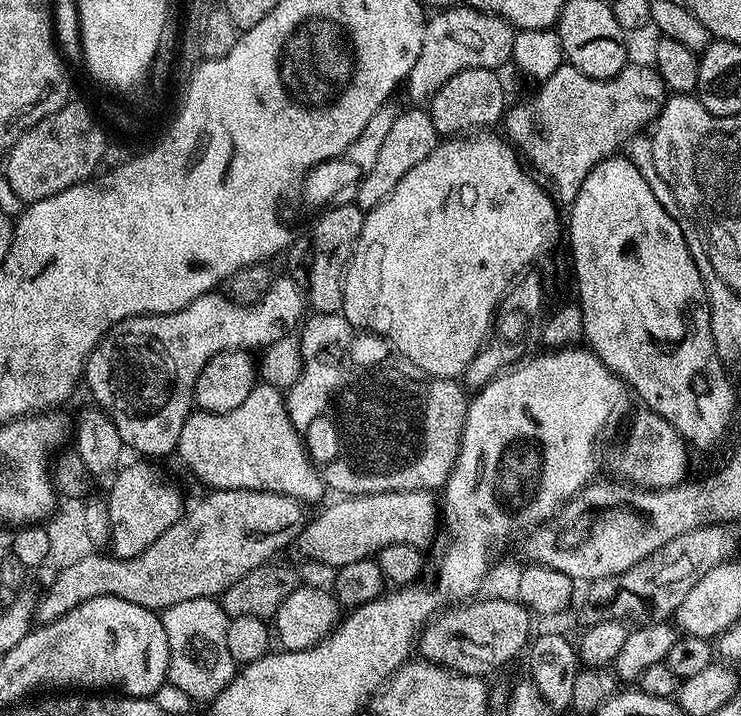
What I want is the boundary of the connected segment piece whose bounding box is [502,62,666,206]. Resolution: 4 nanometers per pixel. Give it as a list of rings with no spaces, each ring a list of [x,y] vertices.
[[[564,62],[554,74],[542,81],[539,88],[540,93],[537,96],[507,109],[502,128],[505,128],[503,131],[508,143],[531,165],[535,175],[550,185],[551,195],[564,206],[572,205],[582,182],[586,182],[586,174],[590,174],[590,170],[594,170],[598,162],[619,153],[633,136],[644,130],[644,127],[647,129],[655,121],[664,109],[666,99],[664,83],[655,67],[643,68],[635,62],[625,66],[614,78],[605,80],[590,78],[573,64]]]

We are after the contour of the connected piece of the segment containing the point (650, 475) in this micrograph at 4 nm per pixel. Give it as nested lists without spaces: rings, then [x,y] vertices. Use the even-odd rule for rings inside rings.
[[[640,410],[634,416],[631,417],[633,420],[628,428],[628,437],[620,448],[620,457],[616,460],[619,479],[637,488],[675,488],[687,477],[684,476],[688,472],[689,449],[686,442],[678,430],[674,430],[674,426],[670,426],[670,422],[658,413]]]

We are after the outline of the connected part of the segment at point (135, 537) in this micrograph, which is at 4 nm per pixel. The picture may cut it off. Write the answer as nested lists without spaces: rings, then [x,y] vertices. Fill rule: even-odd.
[[[125,463],[111,477],[112,489],[106,493],[110,514],[110,552],[118,560],[142,554],[146,546],[150,546],[163,532],[170,530],[174,522],[178,522],[186,508],[179,490],[160,477],[159,470],[152,465],[155,463],[140,463],[144,464]]]

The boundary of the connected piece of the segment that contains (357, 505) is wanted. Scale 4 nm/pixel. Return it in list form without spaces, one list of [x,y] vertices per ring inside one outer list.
[[[426,488],[344,496],[336,498],[333,504],[327,504],[313,520],[311,517],[305,523],[294,541],[294,548],[306,559],[325,564],[329,570],[375,557],[380,549],[391,544],[409,544],[412,548],[427,549],[427,544],[437,539],[438,521],[442,516],[437,493]]]

